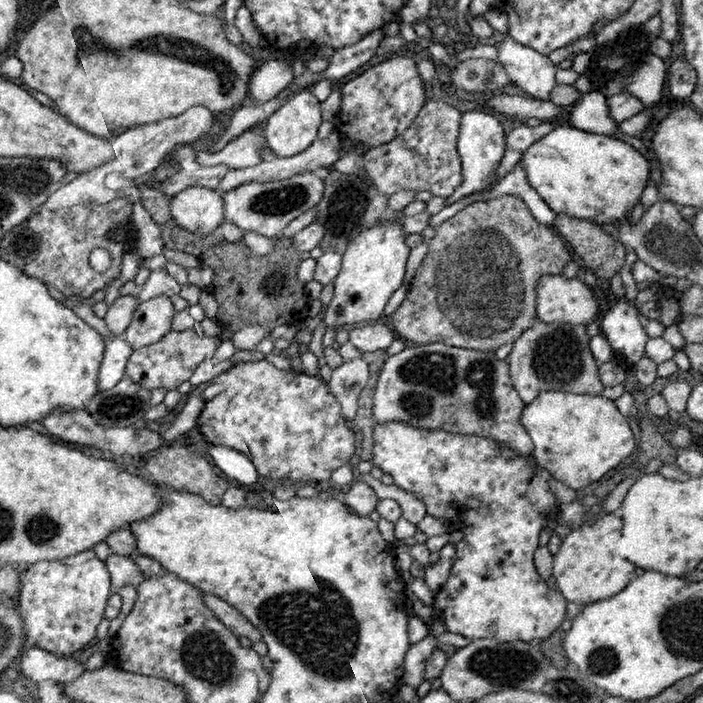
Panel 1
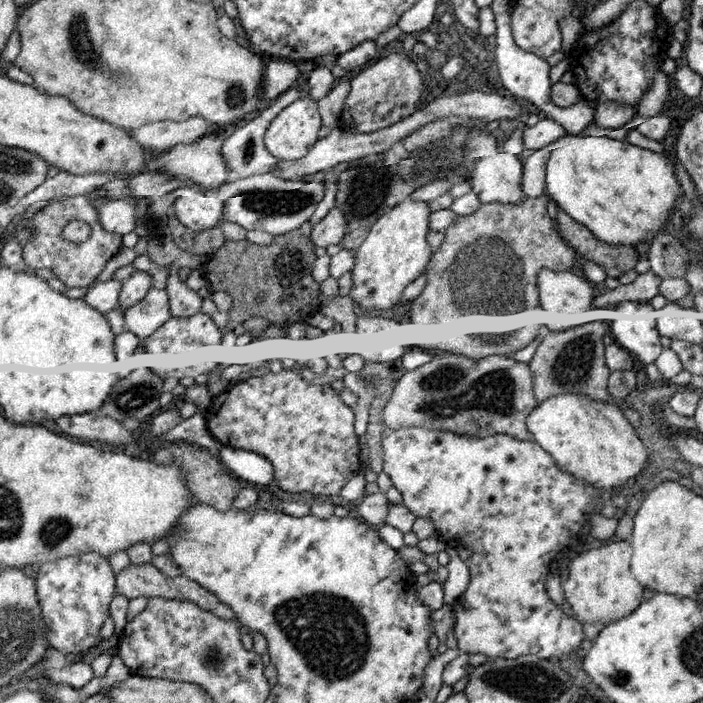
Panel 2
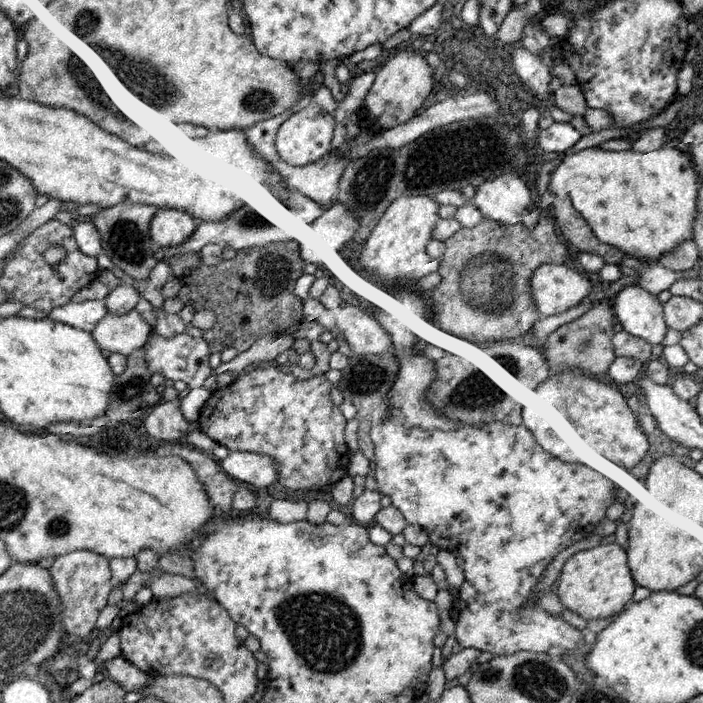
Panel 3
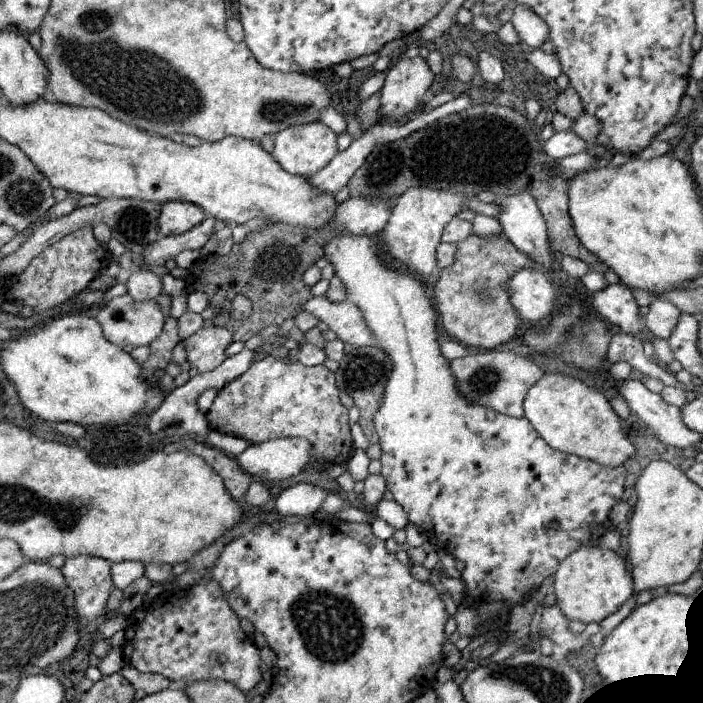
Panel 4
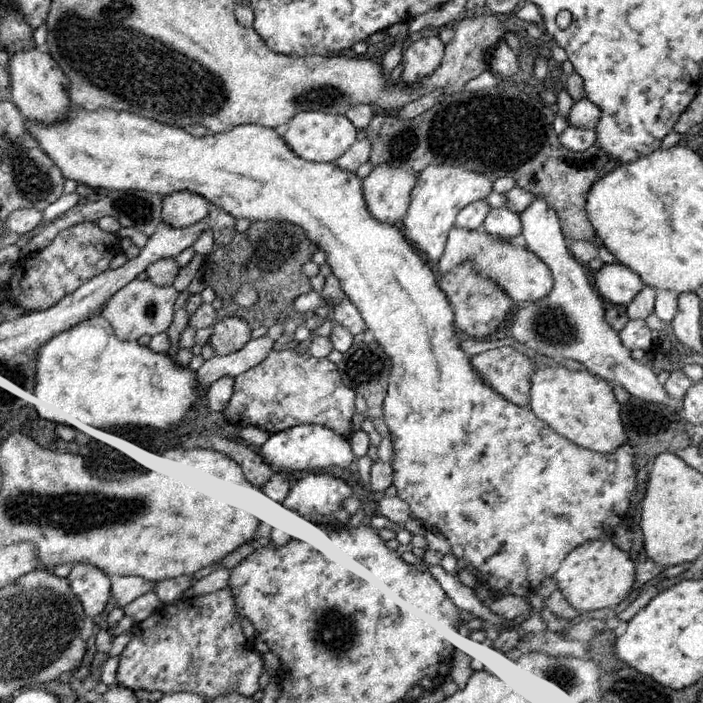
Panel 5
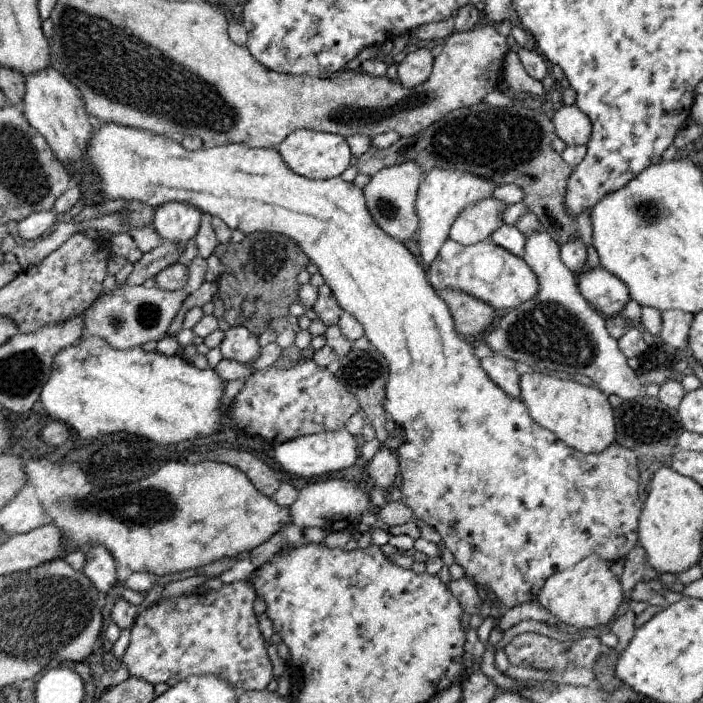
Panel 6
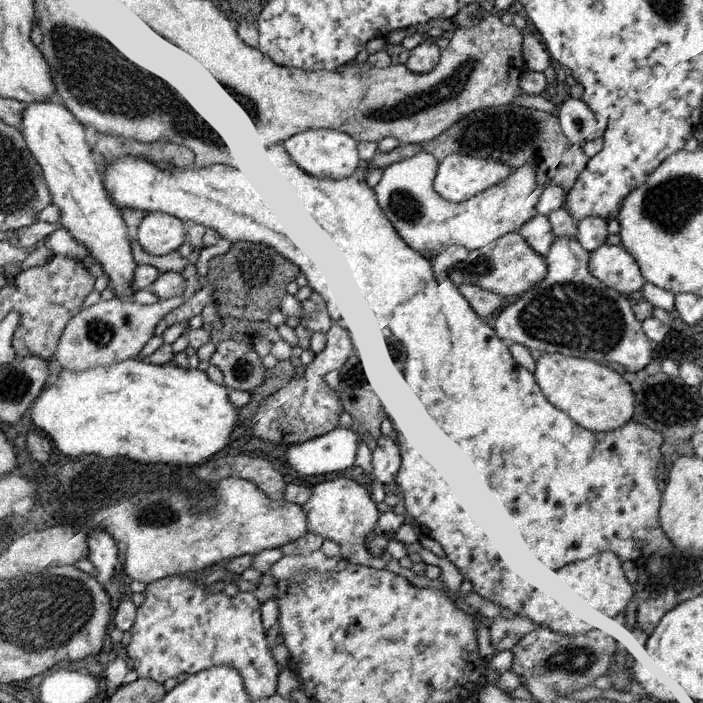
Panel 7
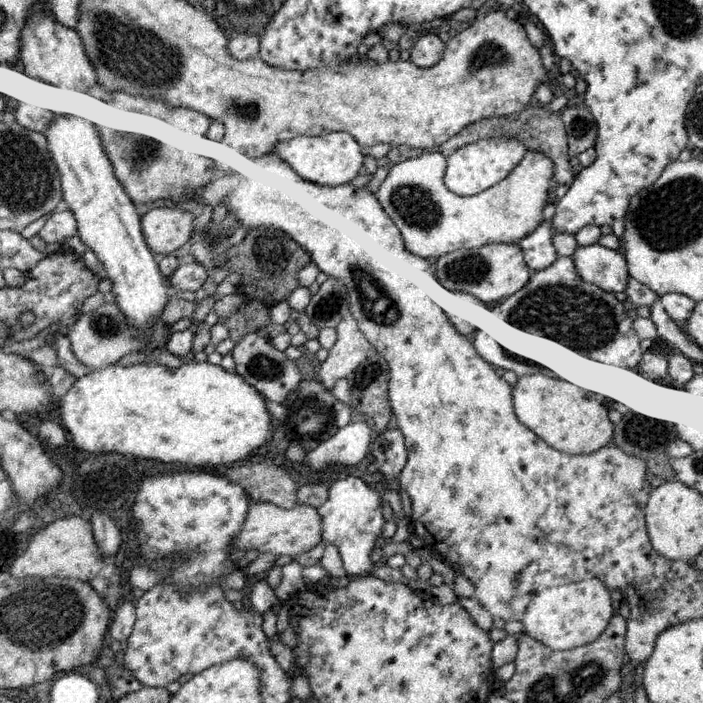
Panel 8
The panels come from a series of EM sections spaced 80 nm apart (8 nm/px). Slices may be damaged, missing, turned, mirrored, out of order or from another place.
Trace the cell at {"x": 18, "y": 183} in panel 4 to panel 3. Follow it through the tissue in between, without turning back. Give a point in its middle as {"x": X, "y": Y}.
{"x": 4, "y": 200}

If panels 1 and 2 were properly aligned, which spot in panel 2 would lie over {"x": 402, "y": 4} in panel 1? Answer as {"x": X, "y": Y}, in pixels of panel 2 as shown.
{"x": 397, "y": 8}

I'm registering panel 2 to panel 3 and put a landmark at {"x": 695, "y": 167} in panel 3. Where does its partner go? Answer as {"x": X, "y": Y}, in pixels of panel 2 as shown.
{"x": 690, "y": 170}

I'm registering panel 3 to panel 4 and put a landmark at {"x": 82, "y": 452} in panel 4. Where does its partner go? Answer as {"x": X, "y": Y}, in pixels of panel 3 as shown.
{"x": 86, "y": 451}

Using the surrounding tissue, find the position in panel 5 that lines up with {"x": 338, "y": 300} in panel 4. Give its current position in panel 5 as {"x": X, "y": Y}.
{"x": 342, "y": 293}

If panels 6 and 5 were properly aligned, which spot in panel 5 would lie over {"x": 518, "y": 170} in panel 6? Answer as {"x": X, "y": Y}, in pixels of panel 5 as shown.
{"x": 526, "y": 157}

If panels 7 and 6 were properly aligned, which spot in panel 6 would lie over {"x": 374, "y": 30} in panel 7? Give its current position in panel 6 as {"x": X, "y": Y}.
{"x": 370, "y": 33}

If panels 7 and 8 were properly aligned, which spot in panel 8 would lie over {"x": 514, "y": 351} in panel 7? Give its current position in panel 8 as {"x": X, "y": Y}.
{"x": 493, "y": 373}

